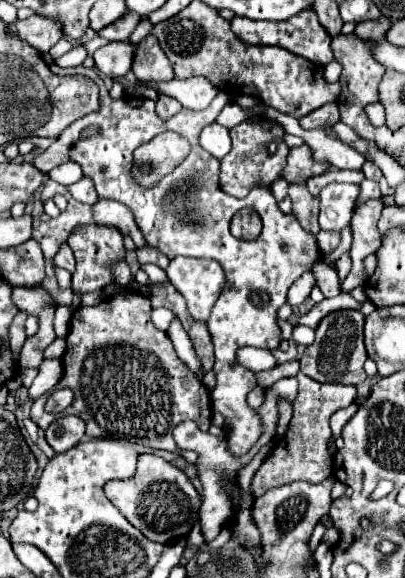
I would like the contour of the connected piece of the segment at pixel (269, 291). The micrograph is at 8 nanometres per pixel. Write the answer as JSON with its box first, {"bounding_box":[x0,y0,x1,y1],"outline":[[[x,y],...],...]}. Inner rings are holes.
{"bounding_box":[33,65,321,457],"outline":[[[51,65],[51,71],[57,75],[79,73],[89,77],[99,87],[99,111],[89,113],[75,123],[71,123],[57,141],[45,149],[41,155],[33,159],[33,165],[49,173],[53,167],[75,161],[81,165],[85,177],[95,183],[95,191],[105,199],[115,199],[127,205],[135,217],[137,227],[141,229],[147,243],[159,249],[169,259],[175,257],[209,257],[221,263],[227,275],[227,287],[223,295],[217,299],[211,317],[207,321],[213,345],[215,345],[215,377],[217,387],[211,391],[211,407],[221,413],[227,431],[227,451],[235,457],[245,455],[257,442],[263,425],[261,417],[255,409],[247,405],[247,393],[257,385],[255,373],[243,367],[237,361],[237,351],[241,347],[259,347],[259,349],[277,349],[281,343],[281,329],[277,325],[277,311],[287,301],[287,291],[301,277],[301,273],[309,271],[313,263],[321,257],[315,237],[305,233],[303,227],[295,221],[293,215],[285,215],[273,197],[271,191],[257,187],[245,199],[235,199],[219,189],[219,161],[211,157],[199,145],[199,133],[203,125],[215,121],[219,111],[229,103],[229,95],[219,93],[213,103],[203,111],[181,109],[171,119],[159,119],[155,113],[155,101],[151,99],[129,99],[129,95],[121,99],[111,99],[107,87],[95,69],[71,67],[61,69]],[[87,125],[99,125],[101,135],[93,139],[81,139],[81,129]],[[175,131],[181,137],[189,139],[191,153],[187,159],[175,167],[171,175],[165,175],[151,189],[143,189],[133,177],[133,151],[137,143],[145,143],[153,139],[157,133]],[[235,207],[253,207],[263,219],[263,233],[255,241],[237,241],[229,233],[231,217],[235,215]]]}

